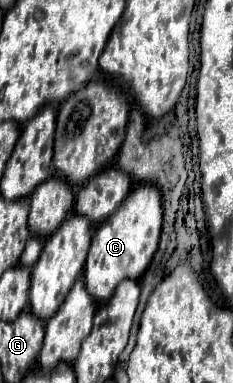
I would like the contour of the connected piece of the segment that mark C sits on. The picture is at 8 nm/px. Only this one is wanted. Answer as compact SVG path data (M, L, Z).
M138 184L136 188L132 188L130 196L126 196L126 200L118 206L118 212L114 212L114 216L110 216L106 224L100 224L96 228L84 266L84 278L90 296L96 298L98 304L108 302L108 298L122 280L138 280L144 274L158 248L162 212L164 208L160 190L154 188L154 184Z

